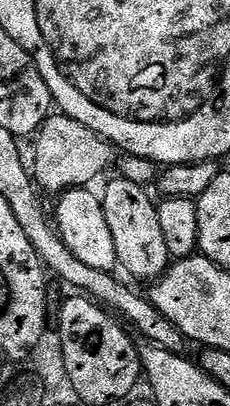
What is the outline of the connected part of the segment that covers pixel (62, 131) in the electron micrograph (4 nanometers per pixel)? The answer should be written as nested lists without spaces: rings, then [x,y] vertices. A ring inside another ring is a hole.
[[[52,113],[49,119],[47,116],[25,143],[28,144],[24,149],[22,147],[19,166],[24,166],[25,173],[29,175],[27,178],[44,191],[63,193],[87,188],[87,183],[94,182],[112,159],[113,148],[105,140],[97,139],[67,115],[59,113]]]

